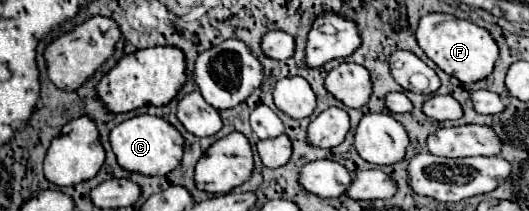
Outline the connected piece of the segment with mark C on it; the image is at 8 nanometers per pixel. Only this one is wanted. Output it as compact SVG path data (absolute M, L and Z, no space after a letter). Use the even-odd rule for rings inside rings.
M149 114L133 116L117 124L111 130L109 140L121 168L129 172L141 172L147 176L165 176L167 172L171 172L181 162L185 146L185 140L175 126L171 126L167 120L159 116L149 116Z

